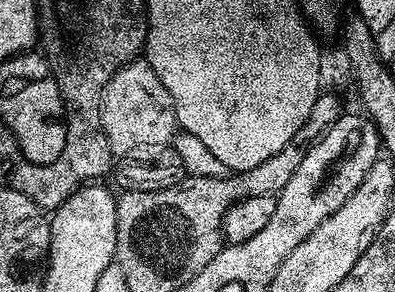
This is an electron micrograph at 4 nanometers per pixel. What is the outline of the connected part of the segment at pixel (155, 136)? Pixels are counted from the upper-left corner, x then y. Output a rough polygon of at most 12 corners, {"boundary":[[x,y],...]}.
{"boundary":[[145,59],[104,87],[102,125],[115,155],[174,140],[172,95]]}

